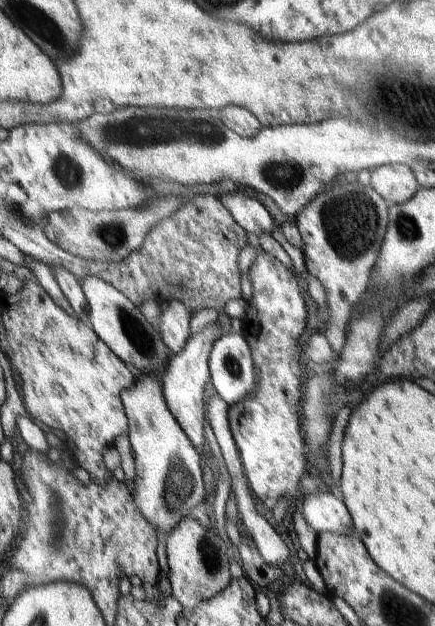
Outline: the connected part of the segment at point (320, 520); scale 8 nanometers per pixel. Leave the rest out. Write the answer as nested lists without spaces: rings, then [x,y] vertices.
[[[320,490],[307,496],[300,509],[307,527],[311,527],[317,534],[331,532],[344,536],[354,535],[347,508],[330,491]]]

